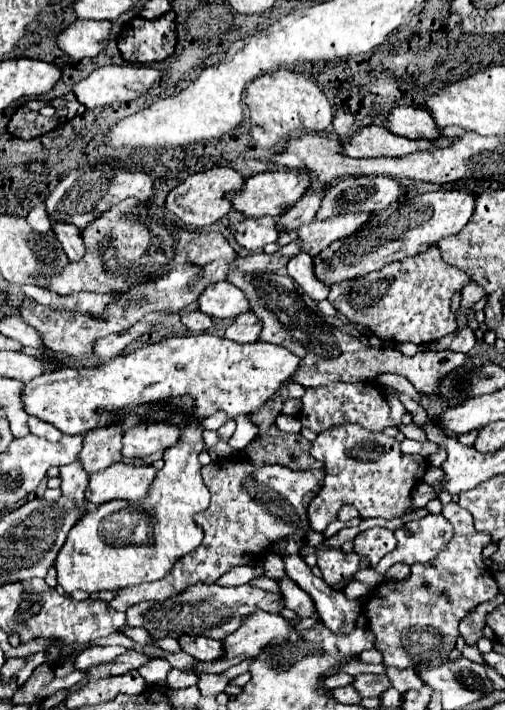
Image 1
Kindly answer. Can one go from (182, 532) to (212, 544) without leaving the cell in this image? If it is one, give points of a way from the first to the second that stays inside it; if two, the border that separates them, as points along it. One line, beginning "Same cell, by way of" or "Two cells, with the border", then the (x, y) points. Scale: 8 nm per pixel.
Two cells, with the border (171, 570), (177, 560), (180, 560), (185, 554), (193, 552), (195, 548), (201, 545), (204, 532), (195, 522), (194, 515), (207, 510), (210, 501)

